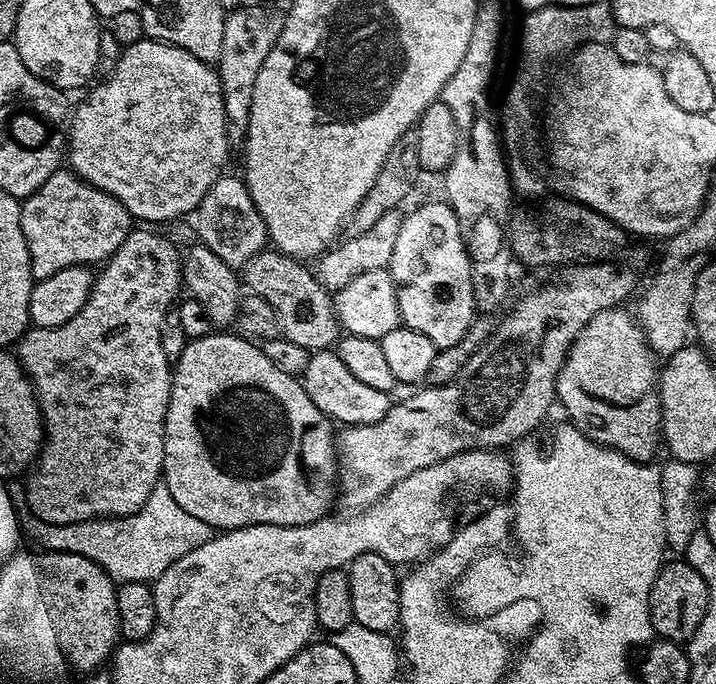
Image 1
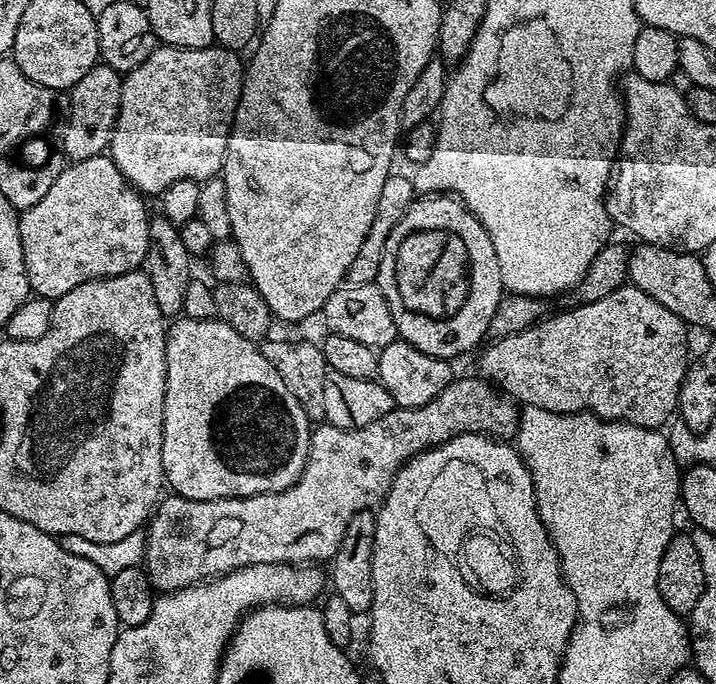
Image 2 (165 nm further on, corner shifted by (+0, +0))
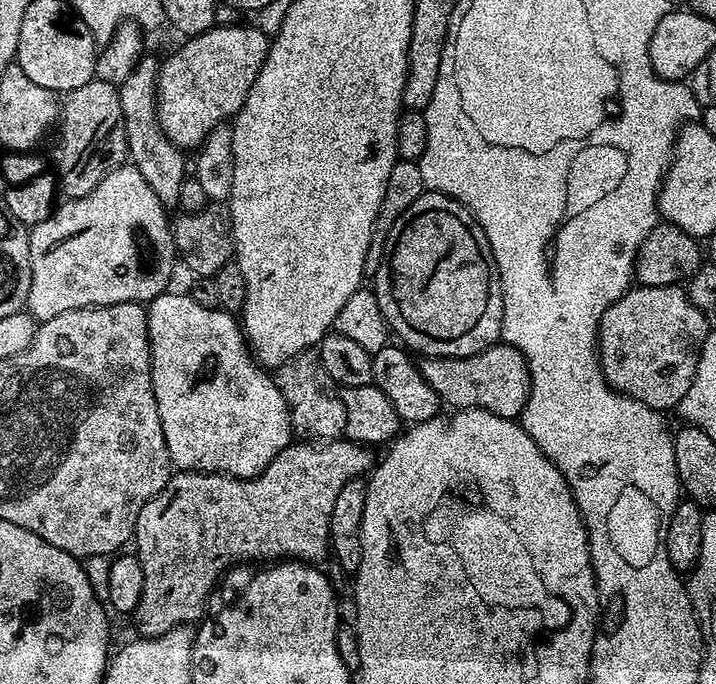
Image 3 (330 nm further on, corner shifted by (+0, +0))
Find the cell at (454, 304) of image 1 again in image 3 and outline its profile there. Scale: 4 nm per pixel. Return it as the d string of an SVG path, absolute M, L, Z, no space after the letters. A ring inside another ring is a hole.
M425 191L409 208L404 209L395 220L400 224L400 329L395 333L409 349L417 348L424 356L473 356L485 352L501 339L502 330L502 286L500 275L494 262L494 254L490 250L490 242L482 230L482 226L472 217L472 211L457 200L451 200L442 192Z

